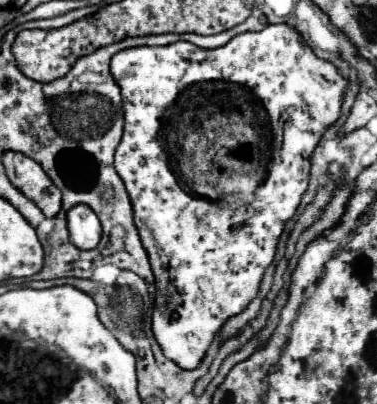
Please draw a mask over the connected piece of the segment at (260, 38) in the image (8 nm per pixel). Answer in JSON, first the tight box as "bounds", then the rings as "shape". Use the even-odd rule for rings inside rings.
{"bounds":[109,24,347,370],"shape":[[[271,24],[259,32],[237,34],[231,42],[213,50],[203,50],[191,42],[123,48],[113,54],[109,70],[121,88],[125,112],[123,138],[115,150],[115,170],[133,202],[133,218],[141,244],[147,248],[157,286],[153,334],[169,360],[185,370],[193,370],[205,358],[221,326],[231,316],[241,314],[257,296],[263,274],[275,258],[285,224],[297,212],[301,196],[307,190],[311,154],[323,132],[341,114],[347,78],[339,74],[335,64],[315,56],[301,34],[289,24]],[[207,80],[241,84],[227,84],[227,96],[233,98],[229,102],[257,128],[261,136],[259,146],[265,146],[263,158],[269,164],[267,182],[255,190],[251,202],[239,206],[225,206],[183,192],[157,140],[163,110],[177,96],[191,98],[187,86],[195,82],[203,82],[203,122],[213,120],[207,118]],[[273,92],[277,96],[271,96]],[[255,96],[269,115],[273,142],[263,138],[267,130],[263,130]]]}

